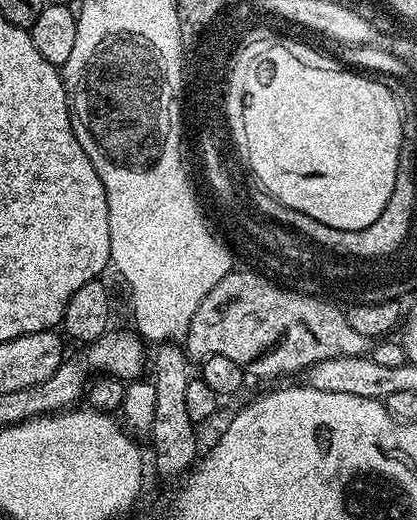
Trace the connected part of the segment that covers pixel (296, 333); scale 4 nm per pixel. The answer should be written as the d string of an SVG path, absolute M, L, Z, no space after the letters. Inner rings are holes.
M234 269L233 273L223 276L211 292L199 304L195 316L189 325L189 331L183 339L183 349L190 359L204 360L211 356L227 356L227 360L235 360L235 364L245 367L250 375L257 378L277 378L280 374L297 374L319 364L319 360L331 360L335 356L368 355L371 340L367 336L359 336L351 324L347 324L347 316L342 307L332 306L312 293L296 294L293 290L284 290L284 285L270 280L256 269Z

